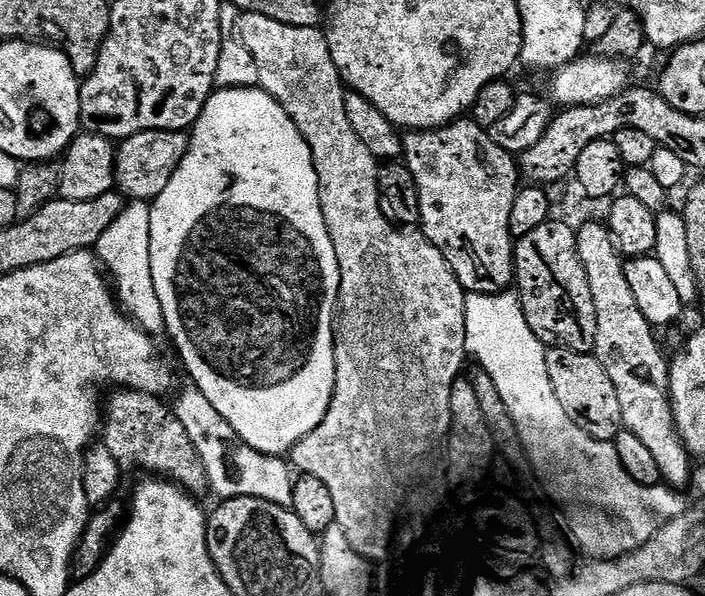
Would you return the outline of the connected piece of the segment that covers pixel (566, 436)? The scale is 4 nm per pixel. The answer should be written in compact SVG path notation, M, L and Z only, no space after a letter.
M508 290L468 292L464 301L466 349L476 354L482 370L494 378L494 386L498 386L498 394L502 394L502 402L506 402L506 410L510 410L528 450L535 475L548 483L564 511L563 527L573 549L576 547L592 562L616 560L650 542L666 522L684 513L683 491L663 483L634 482L618 458L615 443L591 436L596 434L577 423L562 406L558 394L554 394L550 370L546 370L545 341L530 326L519 295Z

